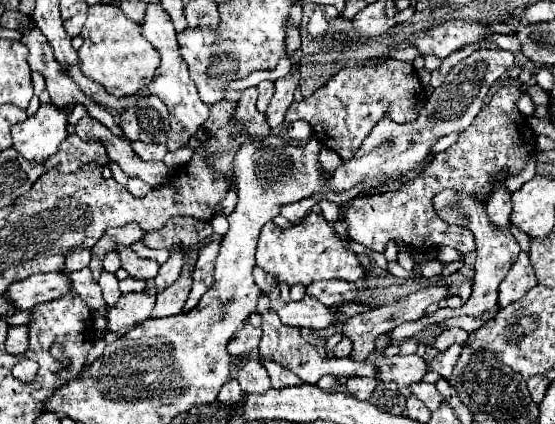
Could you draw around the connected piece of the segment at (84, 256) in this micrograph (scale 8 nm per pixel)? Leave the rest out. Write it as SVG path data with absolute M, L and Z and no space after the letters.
M85 249L85 251L73 251L73 255L69 255L69 259L65 261L65 267L67 267L69 271L79 271L79 269L87 267L89 261L91 261L89 249Z

